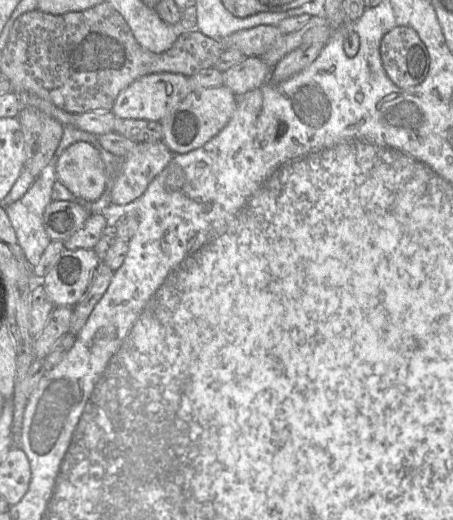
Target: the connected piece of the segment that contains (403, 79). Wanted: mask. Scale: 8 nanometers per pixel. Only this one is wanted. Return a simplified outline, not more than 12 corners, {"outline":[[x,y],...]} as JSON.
{"outline":[[396,26],[381,41],[388,78],[422,83],[429,54],[418,33]]}

